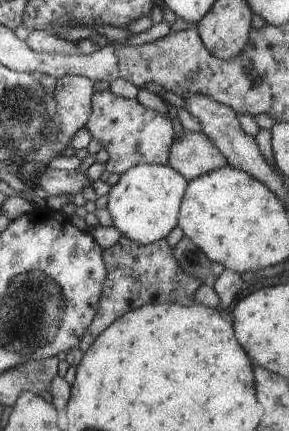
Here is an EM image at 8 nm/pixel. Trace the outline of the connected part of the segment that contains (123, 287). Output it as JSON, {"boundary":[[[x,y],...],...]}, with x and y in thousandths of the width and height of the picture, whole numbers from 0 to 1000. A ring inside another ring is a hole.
{"boundary":[[[422,545],[405,566],[363,582],[360,601],[374,626],[370,652],[360,657],[343,722],[280,787],[273,807],[287,819],[332,791],[343,775],[370,766],[405,738],[439,729],[443,722],[481,717],[502,705],[571,701],[668,708],[678,675],[702,661],[685,643],[633,629],[606,601],[602,578],[578,566],[571,555],[488,568],[471,557],[450,557]]]}

